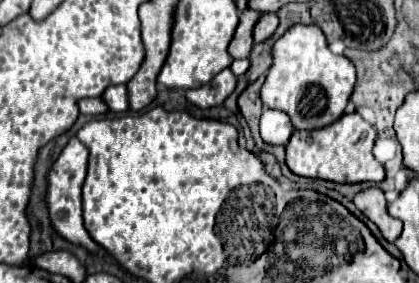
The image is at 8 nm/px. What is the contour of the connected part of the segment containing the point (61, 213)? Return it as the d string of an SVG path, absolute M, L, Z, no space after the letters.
M69 139L69 143L63 147L61 155L57 157L57 161L51 165L49 173L47 173L47 209L49 209L49 219L51 219L51 227L69 243L81 245L87 251L103 251L101 245L97 245L91 235L87 233L85 225L83 225L83 211L81 211L81 185L87 173L87 157L89 151L87 147L77 139Z

